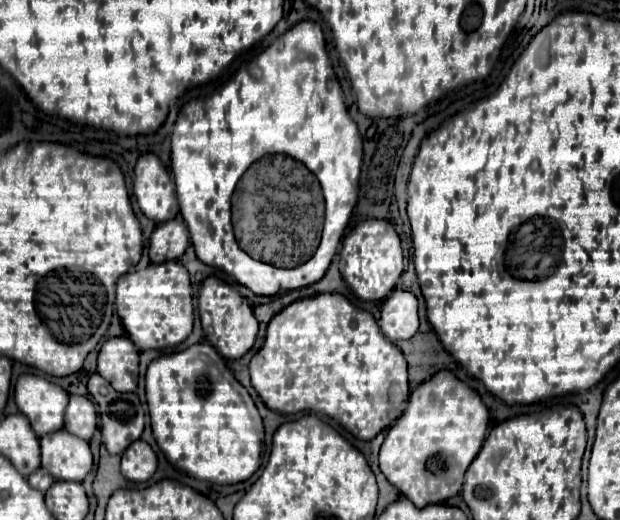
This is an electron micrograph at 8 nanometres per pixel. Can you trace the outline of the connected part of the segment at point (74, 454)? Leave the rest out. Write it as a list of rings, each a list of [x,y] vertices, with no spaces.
[[[58,430],[40,438],[42,468],[56,480],[82,482],[92,470],[92,450],[86,440]]]

